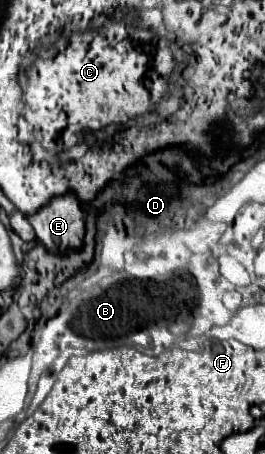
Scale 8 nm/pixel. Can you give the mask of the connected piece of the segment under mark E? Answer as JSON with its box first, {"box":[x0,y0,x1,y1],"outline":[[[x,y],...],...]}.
{"box":[25,191,83,251],"outline":[[[73,191],[49,199],[47,205],[33,215],[25,215],[25,219],[35,229],[37,239],[53,251],[79,249],[83,243],[83,215]]]}

